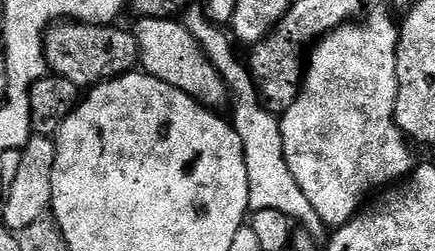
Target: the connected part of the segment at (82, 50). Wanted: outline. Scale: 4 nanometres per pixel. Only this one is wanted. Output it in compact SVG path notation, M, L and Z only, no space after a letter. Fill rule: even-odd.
M68 19L54 24L45 35L45 57L50 70L58 77L71 79L78 87L102 85L113 77L134 72L139 65L136 36L117 27L113 23L86 25Z

